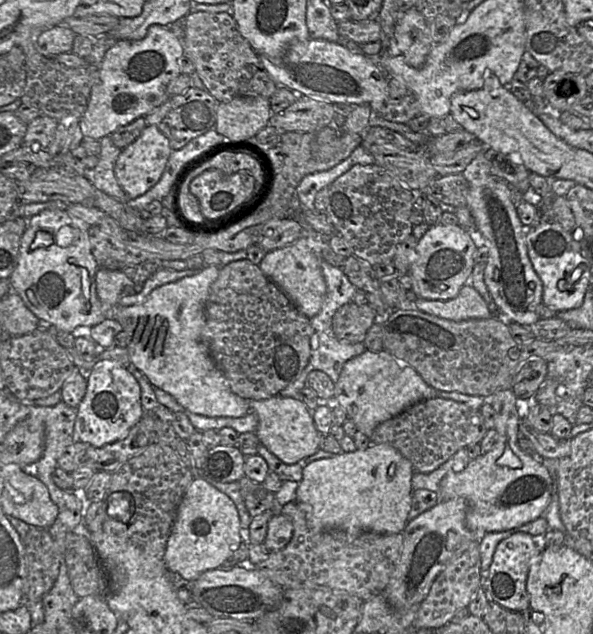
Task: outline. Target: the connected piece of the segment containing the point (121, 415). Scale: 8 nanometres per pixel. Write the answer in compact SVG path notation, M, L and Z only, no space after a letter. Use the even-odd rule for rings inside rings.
M101 360L87 376L86 393L78 405L74 424L74 442L81 441L94 447L122 440L130 429L144 416L141 389L134 376L120 363Z

